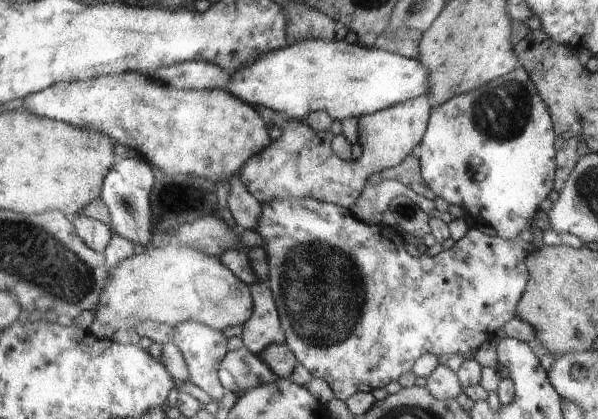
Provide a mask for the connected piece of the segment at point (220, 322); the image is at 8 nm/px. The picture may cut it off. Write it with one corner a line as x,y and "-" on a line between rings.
176,242
160,247
146,247
125,258
110,271
109,282
97,300
90,332
110,339
120,328
132,333
147,320
177,325
187,320
200,321
222,330
248,322
253,316
252,290
230,269
198,249

